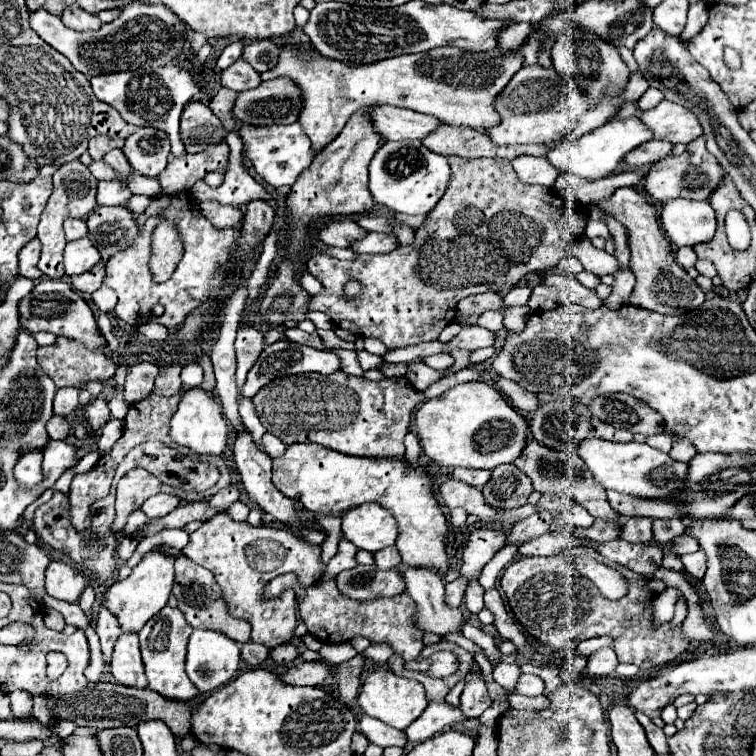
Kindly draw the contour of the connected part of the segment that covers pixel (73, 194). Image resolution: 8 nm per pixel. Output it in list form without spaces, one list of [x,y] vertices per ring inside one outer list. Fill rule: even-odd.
[[[70,161],[64,163],[56,173],[54,173],[54,191],[52,197],[40,217],[38,223],[38,239],[42,243],[42,257],[38,261],[38,269],[50,277],[50,279],[60,279],[64,275],[64,265],[62,265],[62,251],[66,245],[66,237],[64,237],[64,219],[68,217],[86,217],[94,211],[96,203],[96,185],[98,181],[92,177],[92,173],[86,169],[86,165],[82,165],[80,161]]]

